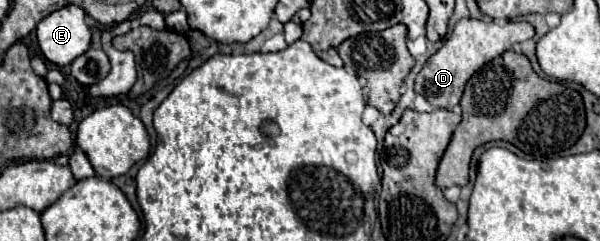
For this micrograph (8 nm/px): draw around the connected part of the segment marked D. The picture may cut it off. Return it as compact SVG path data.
M460 19L442 45L422 67L416 77L416 93L424 95L428 103L442 109L452 109L458 105L466 81L488 61L508 51L514 43L522 43L534 37L534 27L526 21L508 21L508 23L486 23L480 19Z

